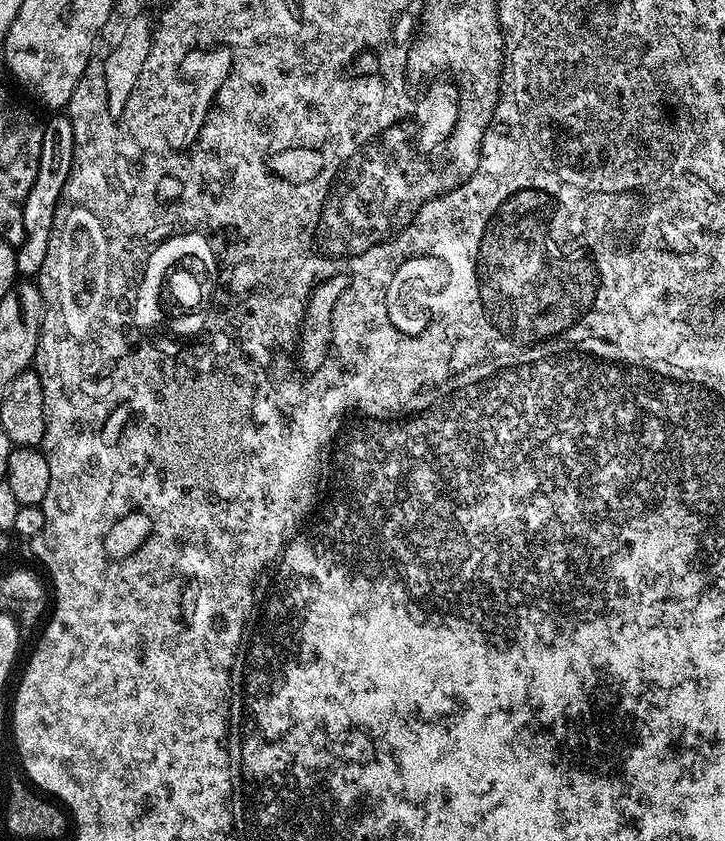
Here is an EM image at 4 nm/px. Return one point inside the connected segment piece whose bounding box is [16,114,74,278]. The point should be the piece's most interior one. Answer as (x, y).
(41, 207)

